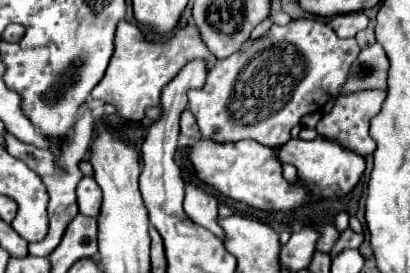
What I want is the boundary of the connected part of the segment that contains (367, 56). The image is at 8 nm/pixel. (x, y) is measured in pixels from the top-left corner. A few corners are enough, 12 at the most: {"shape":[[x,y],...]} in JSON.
{"shape":[[379,43],[351,65],[343,93],[387,91],[389,59]]}

